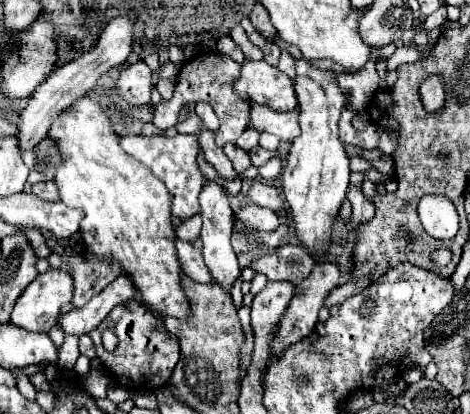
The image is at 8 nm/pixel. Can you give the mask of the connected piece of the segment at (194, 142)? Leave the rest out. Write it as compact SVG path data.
M124 135L120 137L120 145L122 149L136 157L138 161L142 161L156 177L160 177L170 193L170 201L172 201L172 215L178 219L188 219L194 217L196 213L200 213L200 203L198 203L198 195L202 191L202 187L208 183L208 179L200 173L200 167L196 165L196 155L200 151L198 147L198 139L194 139L194 135L176 135L176 137L144 137L144 135Z

